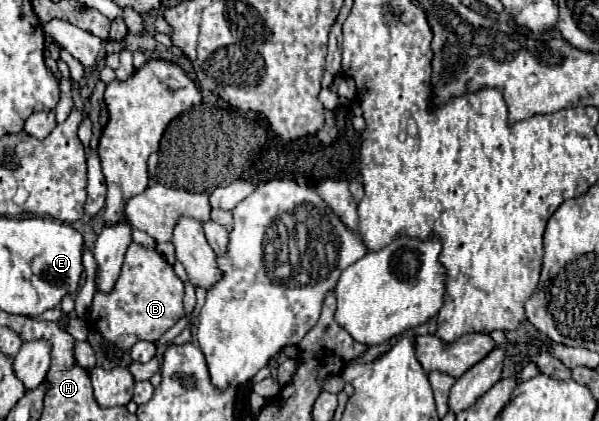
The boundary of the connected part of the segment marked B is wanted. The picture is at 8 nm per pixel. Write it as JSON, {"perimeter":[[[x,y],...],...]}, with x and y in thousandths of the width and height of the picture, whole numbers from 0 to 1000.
{"perimeter":[[[220,575],[210,594],[204,646],[187,698],[157,698],[147,770],[197,827],[217,831],[234,808],[260,812],[274,789],[280,789],[307,751],[304,708],[307,675],[290,651],[287,632],[260,594]]]}

